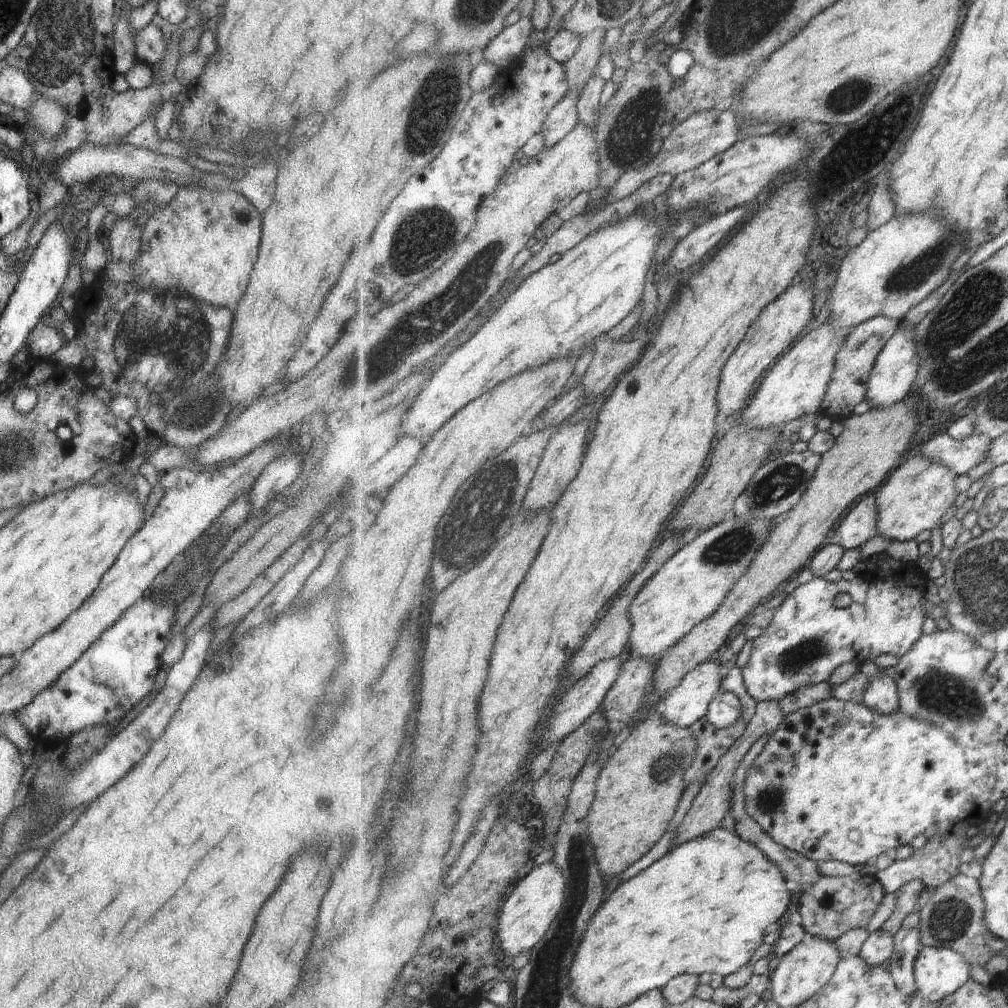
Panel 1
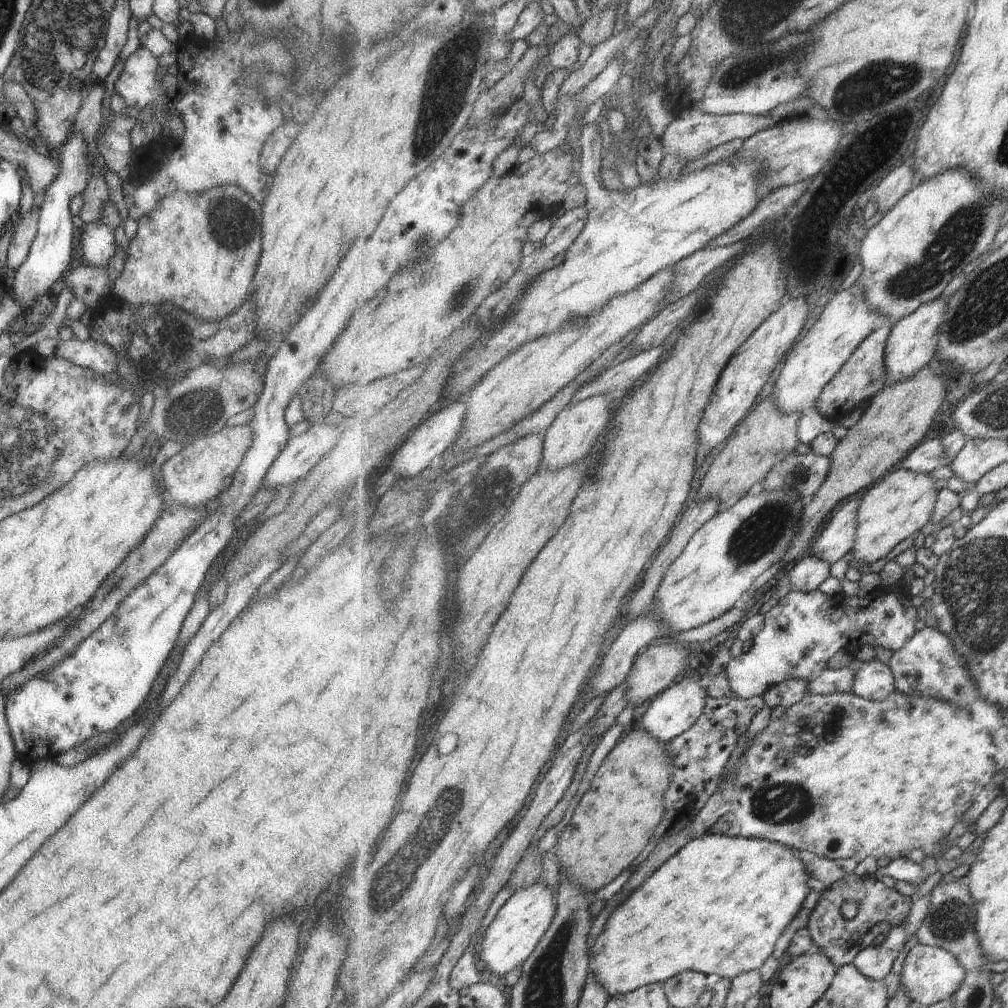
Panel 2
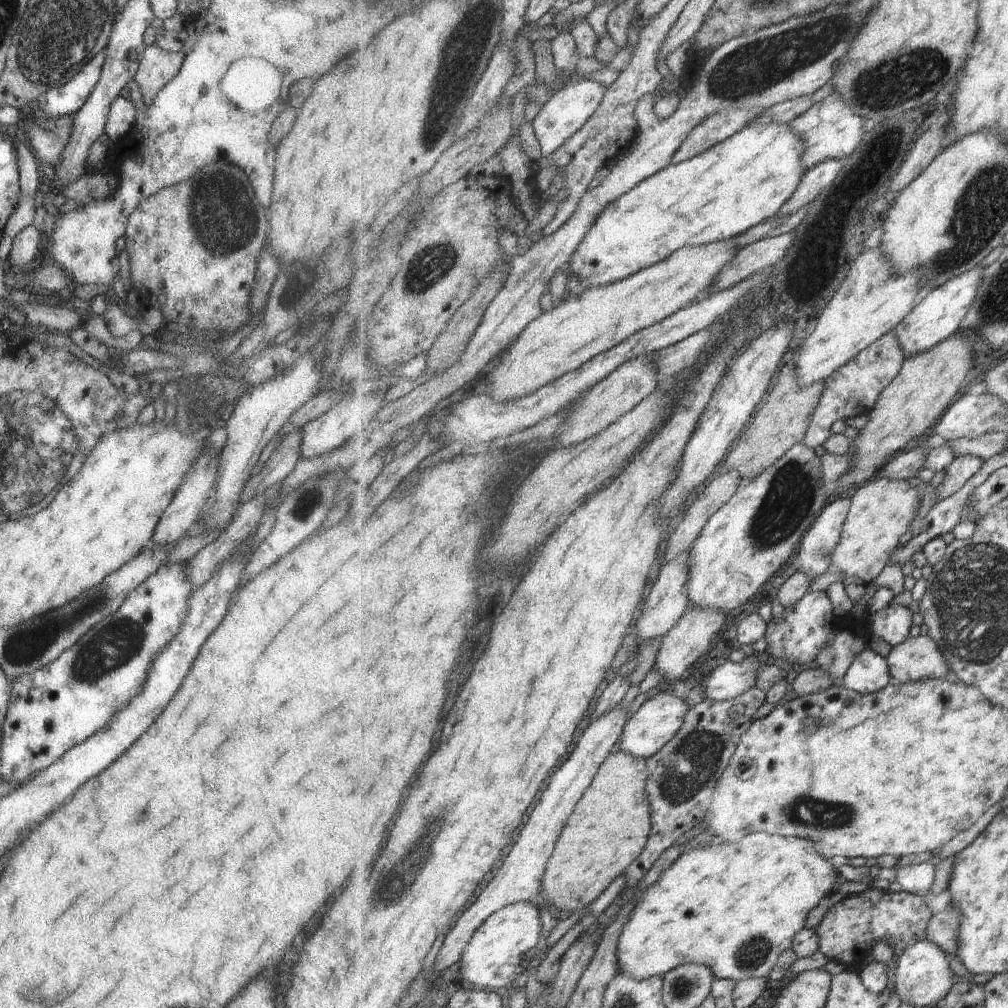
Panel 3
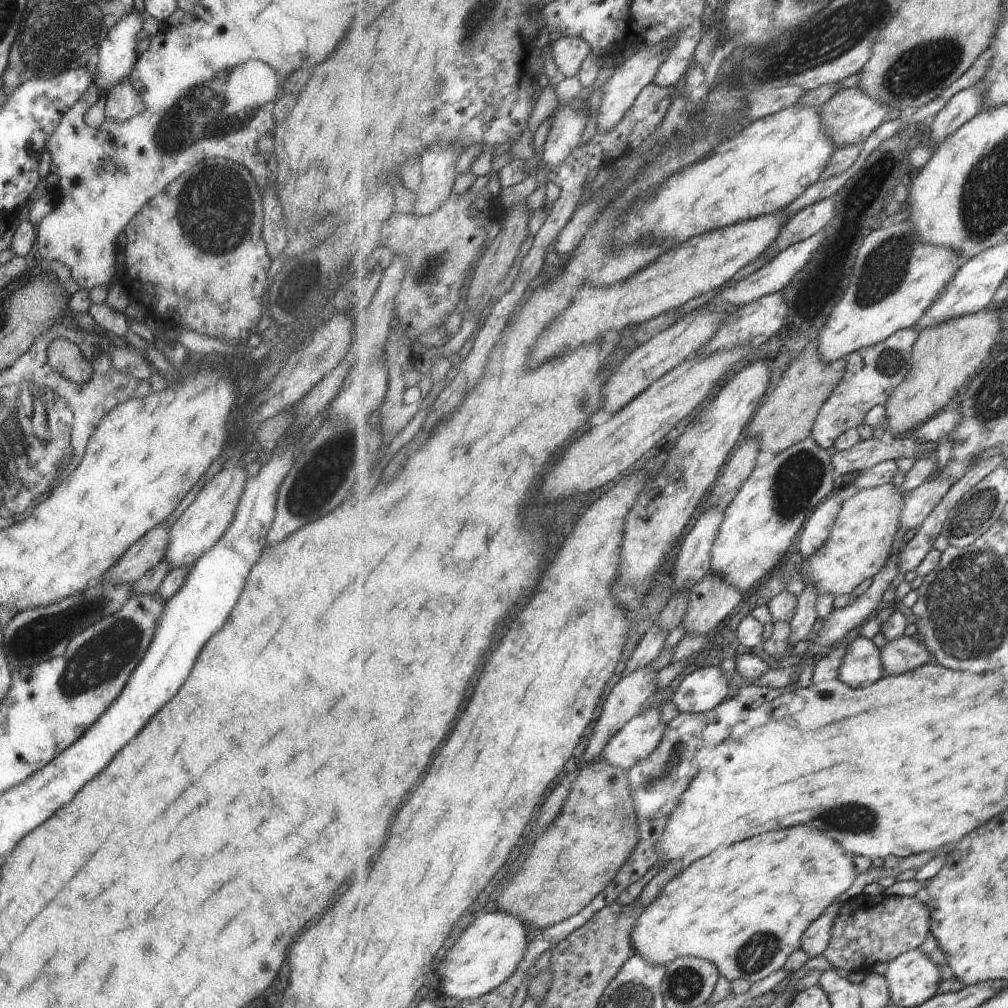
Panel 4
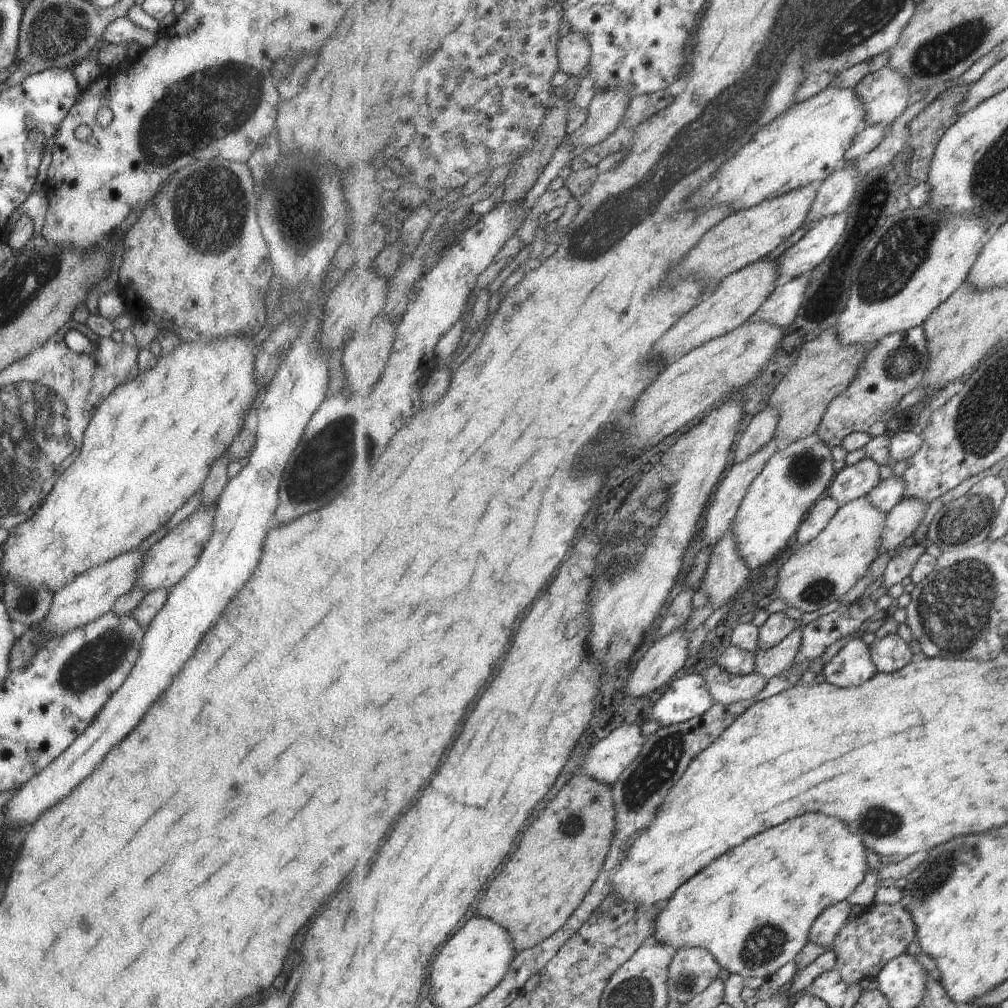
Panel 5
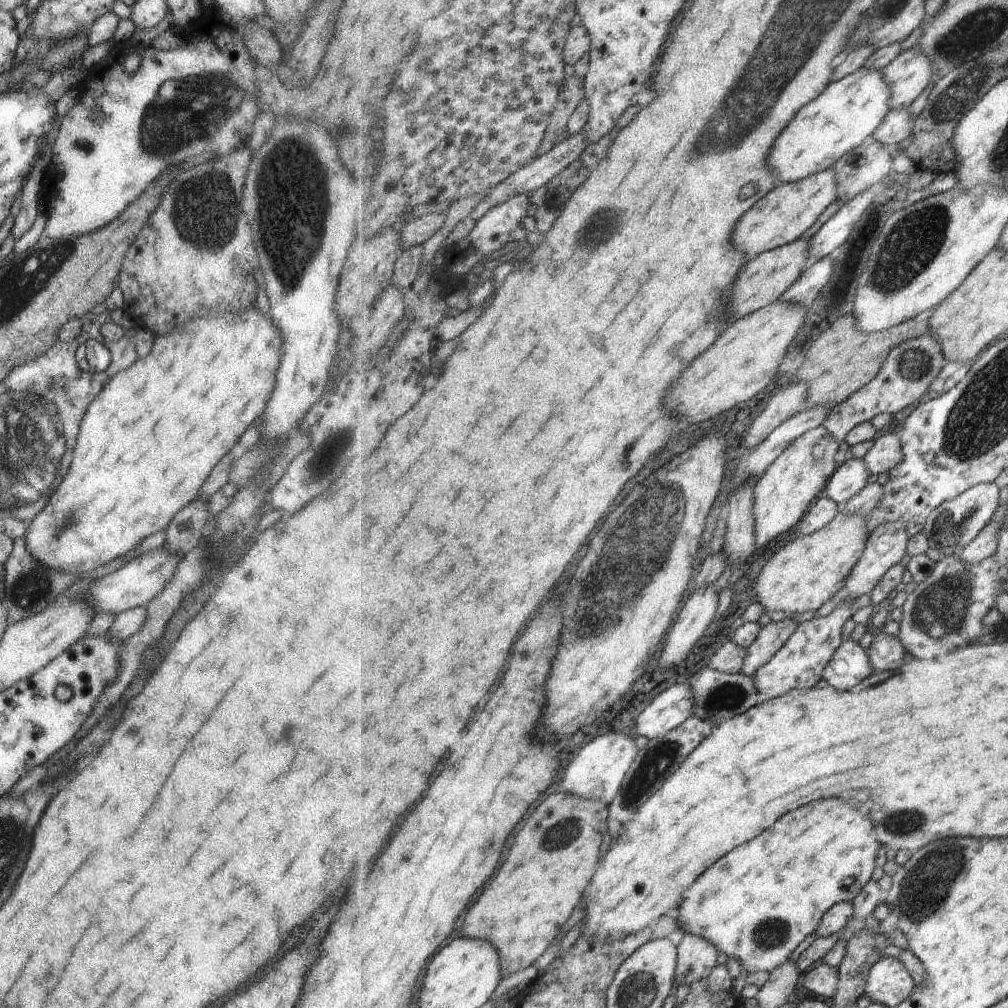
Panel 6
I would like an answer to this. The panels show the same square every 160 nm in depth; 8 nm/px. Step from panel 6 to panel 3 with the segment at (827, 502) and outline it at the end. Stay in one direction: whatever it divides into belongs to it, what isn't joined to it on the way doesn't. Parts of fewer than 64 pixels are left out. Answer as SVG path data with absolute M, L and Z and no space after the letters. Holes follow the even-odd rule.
M836 498L806 532L797 558L801 562L799 570L807 576L815 578L833 569L832 554L839 546L851 505L851 498Z

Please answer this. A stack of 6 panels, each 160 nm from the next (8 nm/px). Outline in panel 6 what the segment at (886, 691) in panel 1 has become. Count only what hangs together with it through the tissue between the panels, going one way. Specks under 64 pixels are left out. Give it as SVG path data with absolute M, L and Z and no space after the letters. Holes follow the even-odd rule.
M845 641L824 672L824 680L833 688L848 691L875 672L866 648L858 642Z

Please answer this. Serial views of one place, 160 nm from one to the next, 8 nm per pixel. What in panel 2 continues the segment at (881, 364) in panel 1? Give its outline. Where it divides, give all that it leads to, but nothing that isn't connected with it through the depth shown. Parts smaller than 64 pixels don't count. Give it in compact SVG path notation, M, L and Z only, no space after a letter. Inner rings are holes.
M945 299L931 301L895 324L886 346L886 377L893 382L889 382L886 386L909 380L922 368L935 361L940 328L946 315L946 308Z

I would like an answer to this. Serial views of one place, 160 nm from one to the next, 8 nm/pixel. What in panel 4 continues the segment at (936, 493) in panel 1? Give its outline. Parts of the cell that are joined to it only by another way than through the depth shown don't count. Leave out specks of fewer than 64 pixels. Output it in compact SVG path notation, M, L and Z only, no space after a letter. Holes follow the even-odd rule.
M887 483L880 487L861 489L844 501L835 526L827 539L826 545L807 561L801 560L801 575L816 584L816 596L823 593L833 597L840 594L851 594L859 584L874 578L886 565L893 548L893 538L902 522L902 510L906 506L906 498L899 486Z

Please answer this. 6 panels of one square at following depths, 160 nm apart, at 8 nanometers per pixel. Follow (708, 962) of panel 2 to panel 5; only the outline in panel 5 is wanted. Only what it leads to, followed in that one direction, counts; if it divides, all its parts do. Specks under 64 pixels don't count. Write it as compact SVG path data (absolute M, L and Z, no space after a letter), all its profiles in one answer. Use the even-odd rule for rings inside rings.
M807 814L795 820L789 820L787 824L781 824L777 828L771 828L763 832L761 836L755 836L747 840L747 844L727 852L725 856L719 856L711 866L704 868L699 874L696 874L691 880L688 880L682 887L679 887L675 894L660 909L656 920L656 929L653 941L663 945L671 945L675 952L681 949L700 948L711 952L718 960L722 968L726 968L731 974L738 974L743 979L760 976L762 979L769 979L779 968L783 968L789 962L795 962L801 951L810 942L810 930L818 916L822 914L827 907L847 901L850 894L865 880L868 871L867 855L869 849L863 844L862 838L858 834L853 834L847 824L841 820L835 820L825 814Z

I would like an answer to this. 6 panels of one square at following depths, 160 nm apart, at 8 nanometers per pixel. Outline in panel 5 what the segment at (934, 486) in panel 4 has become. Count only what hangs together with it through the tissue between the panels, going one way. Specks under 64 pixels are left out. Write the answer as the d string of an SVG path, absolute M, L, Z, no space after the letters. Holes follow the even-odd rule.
M915 497L904 498L891 512L886 520L886 530L880 541L880 555L884 552L897 552L897 547L903 547L903 542L919 530L926 520L925 514L929 505L924 500Z

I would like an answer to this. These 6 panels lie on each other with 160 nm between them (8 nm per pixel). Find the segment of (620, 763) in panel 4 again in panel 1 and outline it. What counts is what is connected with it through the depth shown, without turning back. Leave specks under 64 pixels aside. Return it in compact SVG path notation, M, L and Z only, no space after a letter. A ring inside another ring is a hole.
M711 660L700 664L694 671L683 679L675 690L662 700L659 712L672 723L680 727L690 727L698 720L707 716L708 708L713 697L722 691L722 680L725 676L721 675L721 670L725 669L726 664L721 664L719 661Z

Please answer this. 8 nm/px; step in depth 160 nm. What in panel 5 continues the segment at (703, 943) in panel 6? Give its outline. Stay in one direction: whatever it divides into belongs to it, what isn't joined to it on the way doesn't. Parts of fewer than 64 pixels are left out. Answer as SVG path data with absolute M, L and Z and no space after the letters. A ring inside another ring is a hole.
M681 949L674 955L670 966L670 998L685 1006L718 979L721 969L718 960L708 950Z

